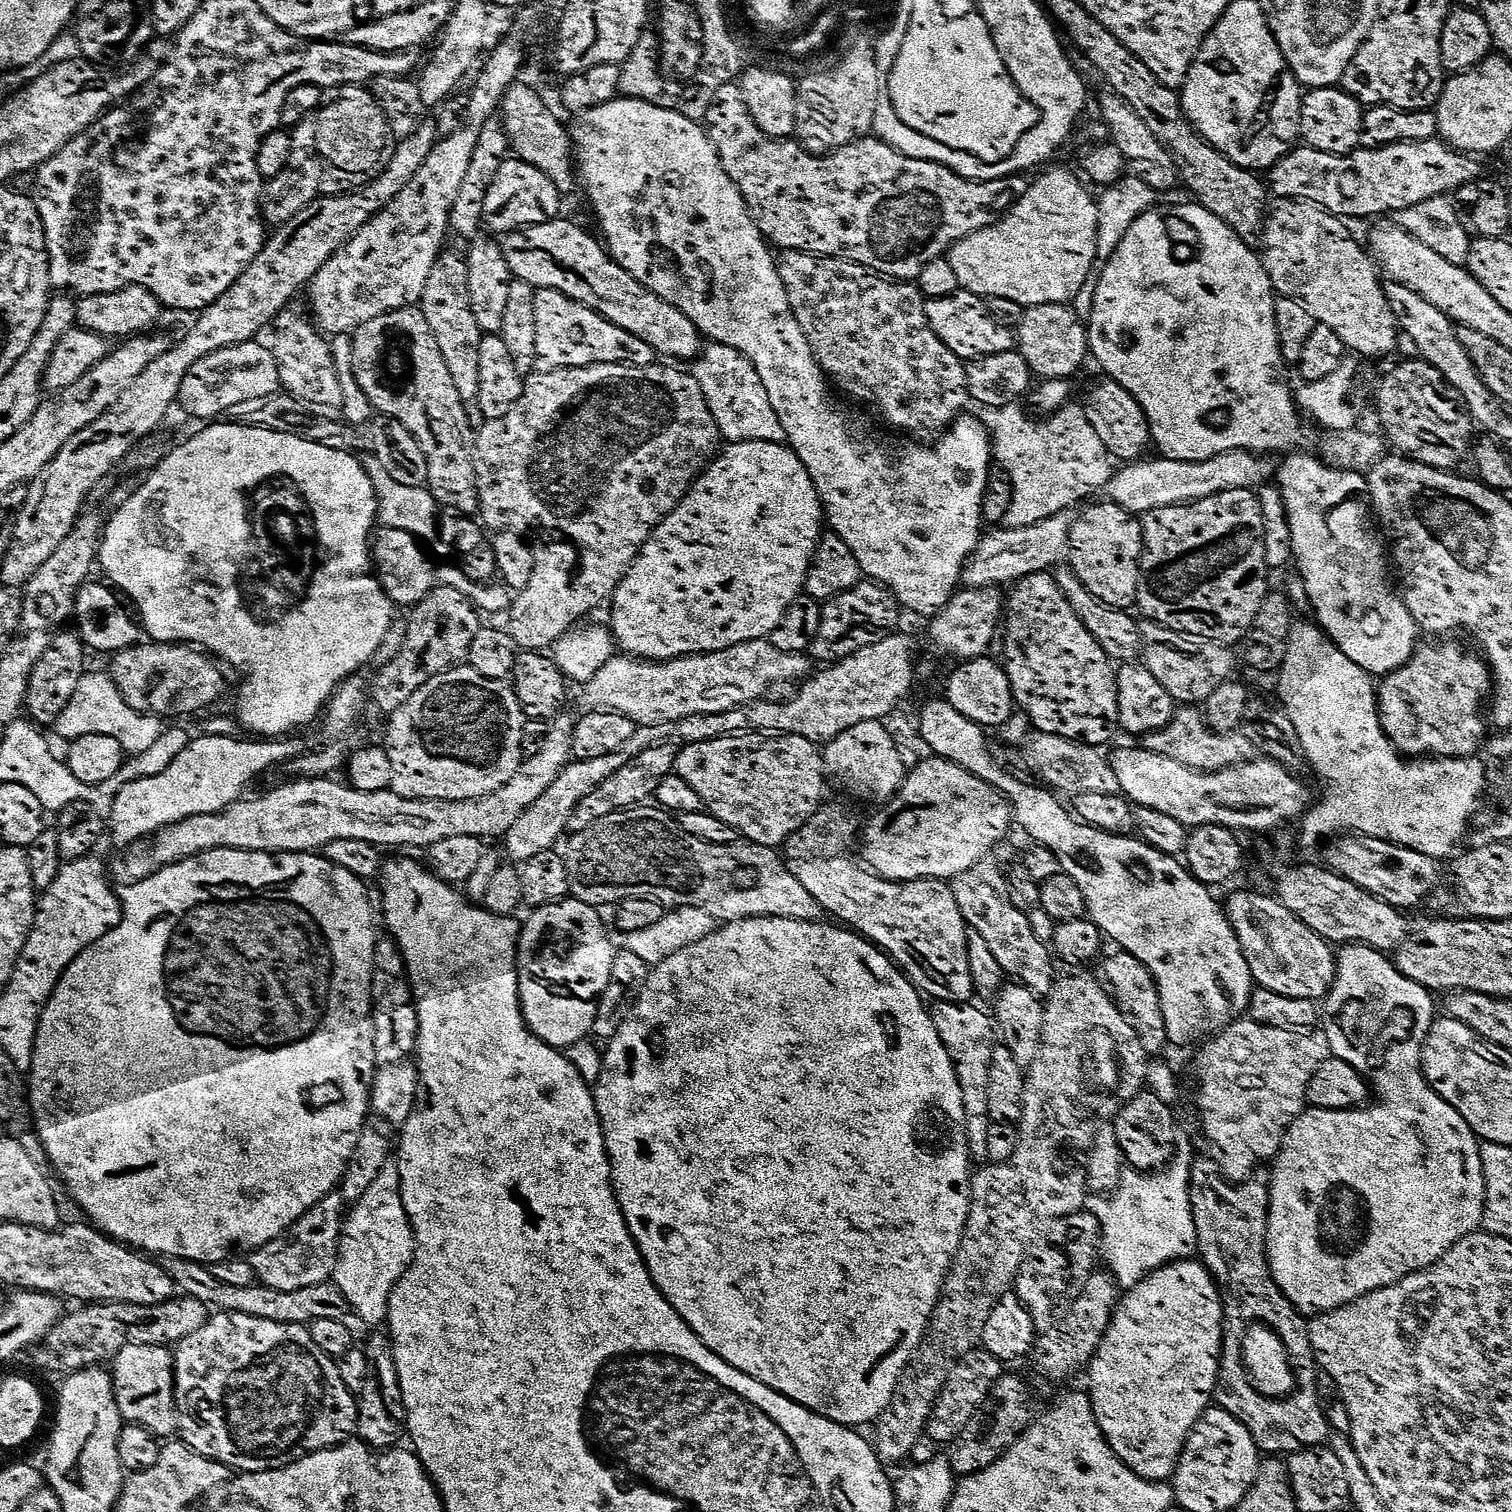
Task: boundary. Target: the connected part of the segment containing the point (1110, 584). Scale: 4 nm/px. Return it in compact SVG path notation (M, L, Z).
M1111 502L1103 503L1089 503L1083 509L1085 512L1073 519L1066 564L1074 570L1074 574L1078 574L1082 586L1086 586L1086 590L1090 590L1094 598L1111 608L1128 610L1140 599L1140 559L1144 553L1144 526L1133 513L1127 512L1122 506Z

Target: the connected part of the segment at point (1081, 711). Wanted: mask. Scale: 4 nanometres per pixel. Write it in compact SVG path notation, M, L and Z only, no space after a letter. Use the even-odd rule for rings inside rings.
M1051 571L1030 574L1018 580L1006 600L1006 627L1002 632L1004 660L1002 667L1008 674L1017 705L1032 719L1037 732L1054 734L1080 744L1105 746L1121 731L1118 718L1118 690L1113 661L1109 660L1102 646L1094 642L1090 630L1074 614L1064 592L1056 584Z

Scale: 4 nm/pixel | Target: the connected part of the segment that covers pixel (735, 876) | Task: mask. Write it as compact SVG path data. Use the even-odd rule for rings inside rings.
M641 806L639 808L631 808L625 812L615 812L606 818L602 818L602 822L598 822L594 826L590 826L590 830L582 830L575 833L567 841L568 852L566 851L566 859L568 861L568 891L571 899L581 900L583 904L593 906L601 906L600 904L609 904L615 906L626 898L650 898L650 902L658 902L666 910L681 908L682 906L698 906L702 910L710 910L710 914L714 914L717 922L731 922L733 920L749 920L750 918L758 918L759 916L773 916L774 918L790 918L791 920L814 920L817 922L825 919L826 913L824 907L818 902L818 898L814 898L814 894L810 894L810 890L806 890L806 886L802 886L802 882L798 882L798 878L794 878L794 874L790 874L788 865L781 853L775 848L767 848L761 844L750 844L747 842L737 842L735 844L711 844L702 838L694 838L690 834L686 834L684 829L679 827L675 819L668 820L669 813L659 806Z

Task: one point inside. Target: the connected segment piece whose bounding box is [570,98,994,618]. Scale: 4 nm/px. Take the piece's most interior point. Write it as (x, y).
(675, 221)

